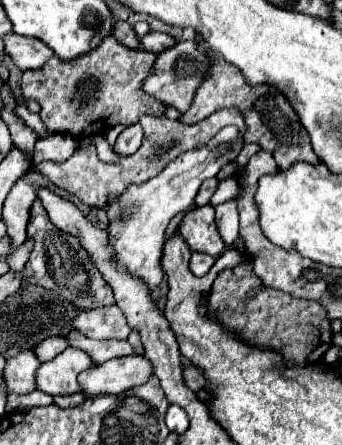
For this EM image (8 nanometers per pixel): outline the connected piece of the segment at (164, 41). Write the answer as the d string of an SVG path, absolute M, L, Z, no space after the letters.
M150 30L144 38L142 38L142 48L146 52L154 52L154 54L160 54L168 48L172 48L176 44L176 40L170 36L170 34L164 34L164 32L154 32Z

